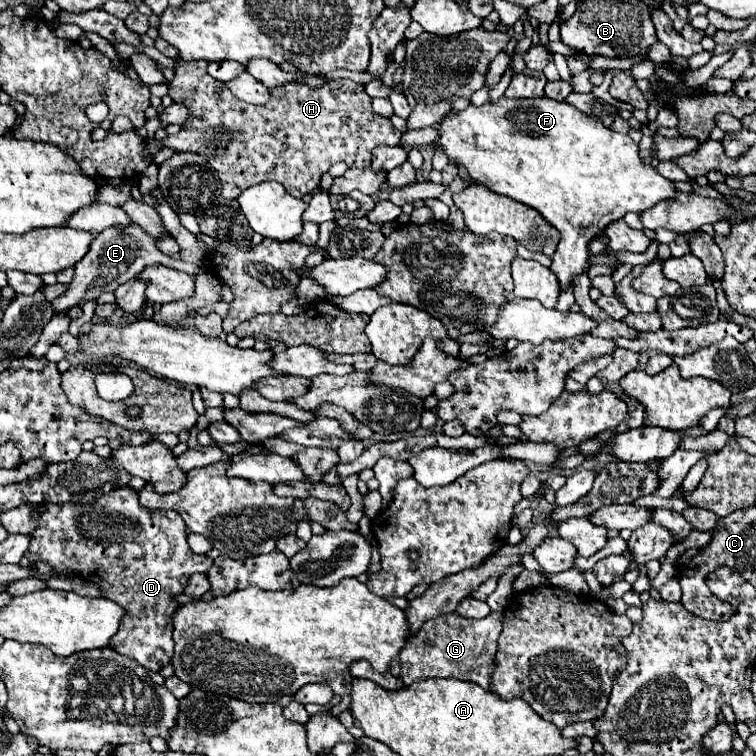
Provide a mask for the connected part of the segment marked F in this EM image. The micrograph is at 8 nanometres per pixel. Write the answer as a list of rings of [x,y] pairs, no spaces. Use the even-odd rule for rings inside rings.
[[[500,97],[494,103],[484,103],[480,107],[468,105],[464,111],[448,113],[438,125],[434,125],[434,129],[438,131],[434,147],[440,149],[448,161],[452,161],[456,167],[464,165],[470,177],[490,191],[512,197],[536,209],[560,231],[560,243],[552,257],[550,269],[556,273],[562,291],[572,287],[572,279],[576,275],[588,271],[588,239],[592,239],[592,235],[598,235],[608,223],[622,219],[624,213],[646,211],[660,199],[670,199],[676,193],[672,181],[662,177],[652,165],[642,163],[638,145],[628,135],[614,133],[602,123],[592,121],[566,101],[554,101],[548,97]]]

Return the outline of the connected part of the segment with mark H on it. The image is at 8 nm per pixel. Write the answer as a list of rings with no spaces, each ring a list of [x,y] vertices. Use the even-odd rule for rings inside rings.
[[[178,61],[176,77],[168,83],[168,89],[170,89],[170,97],[174,99],[174,103],[180,103],[180,105],[184,105],[184,107],[188,109],[188,119],[186,119],[186,123],[182,125],[180,133],[176,133],[176,135],[166,135],[164,139],[152,139],[152,141],[148,141],[148,143],[146,143],[146,151],[148,151],[152,157],[154,157],[162,147],[170,147],[170,149],[174,149],[174,151],[198,153],[200,157],[206,159],[208,165],[212,165],[212,167],[216,169],[216,173],[218,173],[218,177],[220,177],[220,183],[222,183],[222,197],[226,197],[226,199],[236,199],[244,189],[252,187],[254,183],[262,183],[262,181],[278,181],[292,197],[304,197],[306,193],[314,191],[314,189],[320,185],[322,175],[324,175],[334,163],[344,161],[348,167],[366,169],[366,167],[370,167],[372,149],[374,149],[374,147],[378,147],[378,145],[398,145],[398,143],[400,143],[400,137],[402,137],[402,133],[400,133],[398,129],[394,129],[394,125],[392,125],[390,119],[384,119],[384,117],[380,117],[380,115],[376,115],[376,113],[372,111],[372,105],[370,105],[372,99],[366,95],[364,85],[360,85],[360,83],[356,83],[356,81],[352,81],[352,79],[344,79],[344,81],[342,81],[342,79],[338,79],[338,81],[326,81],[326,83],[324,83],[322,87],[318,87],[318,89],[312,89],[312,87],[308,87],[306,83],[300,83],[300,81],[292,81],[292,83],[284,83],[282,87],[270,89],[270,101],[268,101],[268,103],[264,103],[264,105],[248,105],[248,103],[236,99],[236,97],[230,93],[230,89],[226,89],[220,81],[212,79],[212,77],[206,73],[206,63],[204,63],[204,61],[200,61],[200,63],[184,63],[184,61]]]

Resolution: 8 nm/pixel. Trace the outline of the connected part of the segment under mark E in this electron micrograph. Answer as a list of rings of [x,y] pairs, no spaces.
[[[130,223],[126,227],[110,227],[110,229],[98,233],[98,237],[92,241],[88,253],[82,257],[80,263],[76,263],[76,275],[74,275],[72,283],[68,285],[68,291],[52,301],[54,311],[66,313],[70,307],[78,305],[80,301],[96,301],[98,295],[102,295],[106,291],[116,291],[118,285],[126,283],[128,279],[134,279],[146,265],[152,265],[152,263],[164,263],[170,268],[189,275],[208,273],[208,270],[202,265],[170,259],[170,256],[164,255],[156,247],[154,237],[136,223]]]

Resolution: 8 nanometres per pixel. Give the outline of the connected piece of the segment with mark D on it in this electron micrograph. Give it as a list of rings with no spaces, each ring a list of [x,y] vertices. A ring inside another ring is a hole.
[[[118,487],[110,493],[100,495],[88,503],[42,503],[38,505],[38,527],[30,533],[32,543],[26,551],[30,563],[48,563],[52,575],[80,575],[84,581],[90,581],[100,587],[100,595],[112,599],[124,607],[124,617],[116,635],[110,639],[110,647],[136,659],[144,669],[160,671],[172,659],[172,613],[176,611],[176,595],[182,595],[192,573],[206,573],[212,567],[212,559],[196,555],[190,551],[186,541],[186,527],[176,511],[144,511],[138,503],[138,493],[130,487]]]

